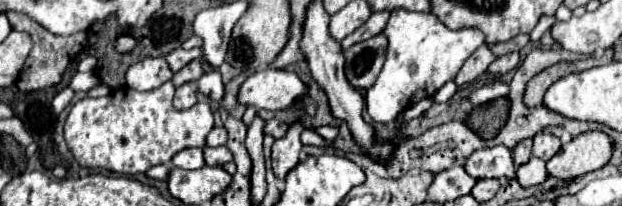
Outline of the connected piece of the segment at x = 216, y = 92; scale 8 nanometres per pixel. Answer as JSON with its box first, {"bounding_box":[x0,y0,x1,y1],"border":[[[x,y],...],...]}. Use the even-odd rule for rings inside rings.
{"bounding_box":[195,71,225,101],"border":[[[207,71],[207,73],[203,73],[203,75],[195,81],[195,85],[197,85],[197,89],[199,89],[205,97],[209,97],[209,99],[213,99],[213,101],[221,101],[221,99],[223,99],[225,87],[223,87],[221,73],[219,73],[219,71]]]}

